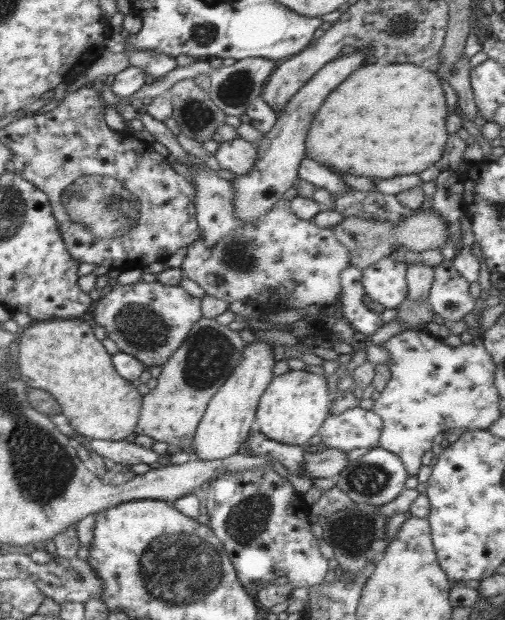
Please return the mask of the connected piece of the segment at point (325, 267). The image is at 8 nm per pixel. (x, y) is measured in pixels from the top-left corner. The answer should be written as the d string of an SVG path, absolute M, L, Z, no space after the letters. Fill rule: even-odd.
M147 113L142 114L142 116L138 115L137 118L143 122L144 131L151 134L152 141L160 142L160 144L164 144L164 146L168 148L171 160L178 160L180 164L186 164L189 169L192 167L193 171L196 170L196 180L194 180L193 183L195 190L194 206L196 207L196 218L197 225L200 229L200 238L197 238L192 244L186 247L187 254L185 255L185 258L181 264L181 270L183 271L183 275L186 278L194 280L196 284L199 284L202 288L204 288L206 295L220 298L220 300L224 300L224 302L229 304L236 302L236 300L248 300L249 302L254 302L255 306L257 306L257 309L261 310L261 313L264 315L269 313L277 314L279 312L292 310L295 308L296 310L301 310L304 312L308 320L318 321L318 319L324 315L325 310L327 310L327 307L330 304L338 302L338 298L341 294L340 275L342 270L344 270L349 265L350 255L349 250L337 239L337 236L332 232L332 229L322 228L320 226L316 226L316 224L312 223L311 221L298 218L298 215L295 215L291 211L291 201L284 198L277 200L259 221L256 221L255 223L243 223L240 219L237 219L237 216L235 215L236 191L234 188L232 188L232 184L230 184L228 180L223 180L220 178L217 172L210 170L204 163L201 164L202 168L192 166L190 160L193 158L193 156L182 149L176 140L176 135L166 126L165 122L158 121L152 116L149 116Z

